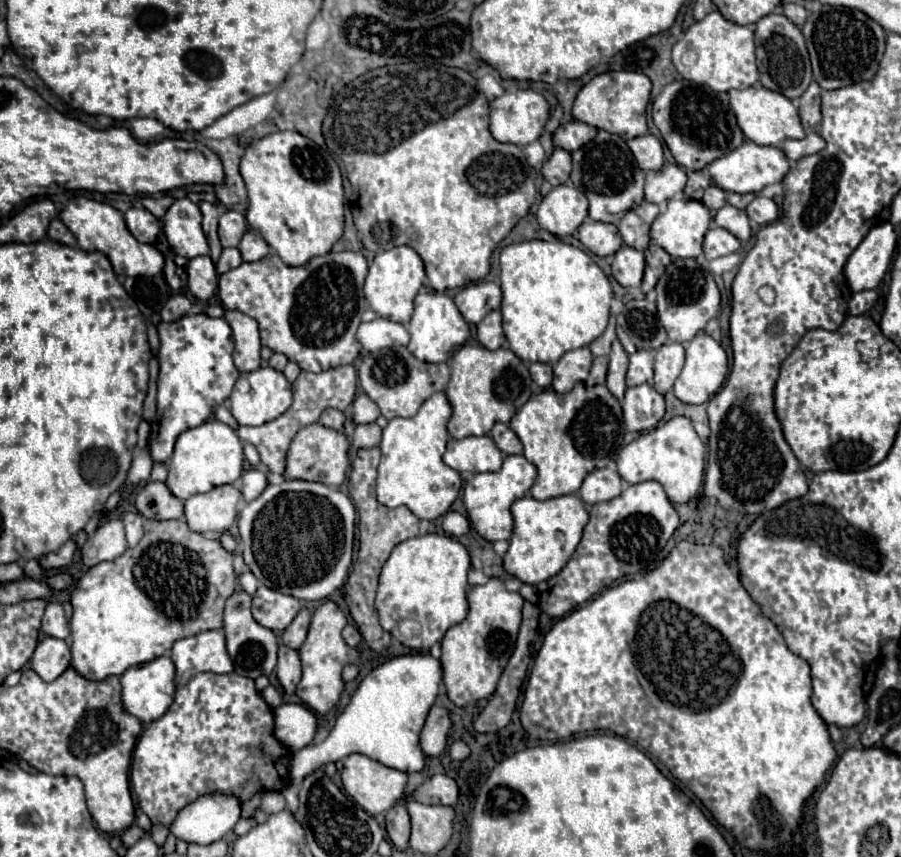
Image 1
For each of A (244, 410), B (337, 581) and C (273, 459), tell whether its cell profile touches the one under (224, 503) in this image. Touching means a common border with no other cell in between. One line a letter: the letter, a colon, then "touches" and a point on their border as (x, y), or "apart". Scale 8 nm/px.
A: apart
B: touches (237, 515)
C: apart

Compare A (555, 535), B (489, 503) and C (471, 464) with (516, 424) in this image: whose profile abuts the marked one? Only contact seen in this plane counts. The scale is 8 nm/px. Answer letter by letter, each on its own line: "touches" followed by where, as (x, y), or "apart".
A: touches (550, 498)
B: touches (535, 468)
C: apart

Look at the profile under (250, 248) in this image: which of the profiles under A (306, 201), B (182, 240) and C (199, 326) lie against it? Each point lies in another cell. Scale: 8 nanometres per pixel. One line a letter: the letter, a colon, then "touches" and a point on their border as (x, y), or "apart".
A: touches (262, 237)
B: apart
C: apart

